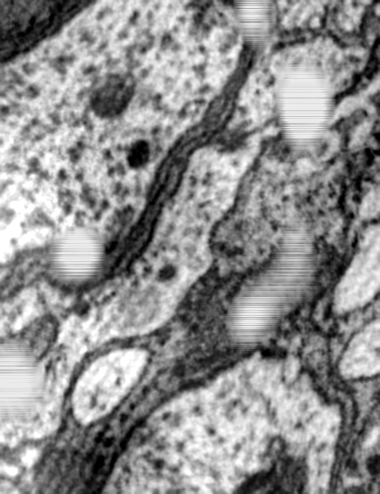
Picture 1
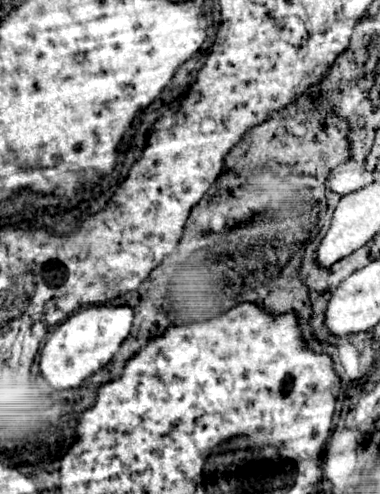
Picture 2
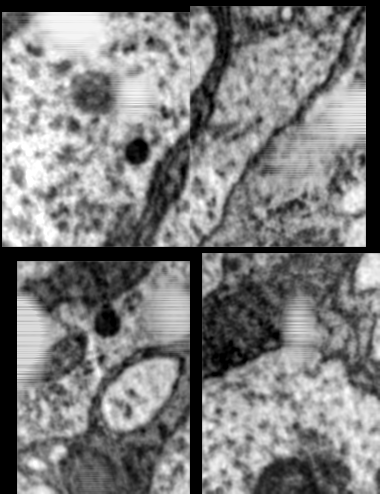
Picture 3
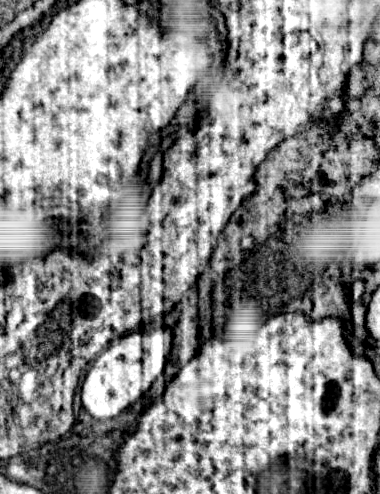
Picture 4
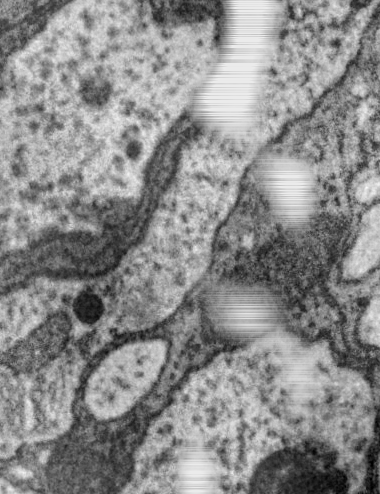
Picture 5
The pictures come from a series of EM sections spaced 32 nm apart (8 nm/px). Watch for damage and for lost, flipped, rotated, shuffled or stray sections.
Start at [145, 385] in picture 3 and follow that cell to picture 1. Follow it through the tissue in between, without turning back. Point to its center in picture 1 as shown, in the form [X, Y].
[95, 395]

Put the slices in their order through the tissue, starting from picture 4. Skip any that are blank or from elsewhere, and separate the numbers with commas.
4, 2, 5, 3, 1

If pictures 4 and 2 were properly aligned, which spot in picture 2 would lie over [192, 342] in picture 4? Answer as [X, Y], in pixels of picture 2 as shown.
[154, 318]

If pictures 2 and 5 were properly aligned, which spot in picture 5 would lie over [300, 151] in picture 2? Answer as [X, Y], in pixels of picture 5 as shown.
[322, 163]

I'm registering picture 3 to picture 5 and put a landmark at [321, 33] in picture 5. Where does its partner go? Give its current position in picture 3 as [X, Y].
[308, 34]

